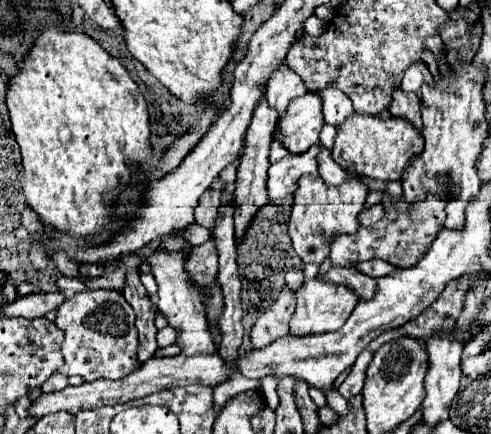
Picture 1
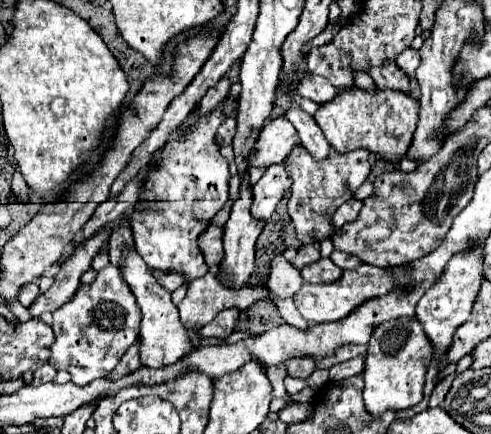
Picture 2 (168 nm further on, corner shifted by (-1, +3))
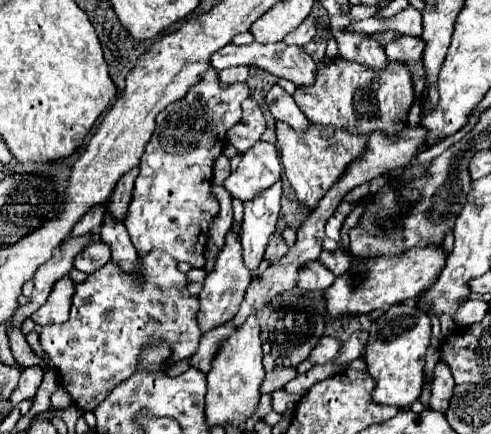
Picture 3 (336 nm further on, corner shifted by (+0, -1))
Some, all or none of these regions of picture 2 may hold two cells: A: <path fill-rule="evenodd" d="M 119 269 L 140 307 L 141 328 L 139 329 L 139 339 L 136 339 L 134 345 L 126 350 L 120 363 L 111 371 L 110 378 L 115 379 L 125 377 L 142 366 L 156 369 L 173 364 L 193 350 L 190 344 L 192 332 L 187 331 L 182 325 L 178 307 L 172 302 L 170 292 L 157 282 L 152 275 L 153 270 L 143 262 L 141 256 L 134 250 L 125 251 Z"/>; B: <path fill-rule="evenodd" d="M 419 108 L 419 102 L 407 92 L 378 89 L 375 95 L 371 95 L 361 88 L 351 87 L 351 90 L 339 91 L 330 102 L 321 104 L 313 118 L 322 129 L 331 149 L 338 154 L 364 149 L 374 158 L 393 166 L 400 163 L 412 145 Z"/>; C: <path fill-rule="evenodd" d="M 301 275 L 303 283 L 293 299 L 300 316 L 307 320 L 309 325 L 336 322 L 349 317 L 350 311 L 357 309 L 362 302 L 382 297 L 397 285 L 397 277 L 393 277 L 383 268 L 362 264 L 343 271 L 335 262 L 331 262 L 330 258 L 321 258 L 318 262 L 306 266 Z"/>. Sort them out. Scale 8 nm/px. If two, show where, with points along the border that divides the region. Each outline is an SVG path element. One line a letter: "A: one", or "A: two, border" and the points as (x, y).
A: two, border (140, 339), (141, 345), (138, 352), (143, 365)
B: one
C: two, border (343, 271), (340, 277), (327, 283), (303, 281)

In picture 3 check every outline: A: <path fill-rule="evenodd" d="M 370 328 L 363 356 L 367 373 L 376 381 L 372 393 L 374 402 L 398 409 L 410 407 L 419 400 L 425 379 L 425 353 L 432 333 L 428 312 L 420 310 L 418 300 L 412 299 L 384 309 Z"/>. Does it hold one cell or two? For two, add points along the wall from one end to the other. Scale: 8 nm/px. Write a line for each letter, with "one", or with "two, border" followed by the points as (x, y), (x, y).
A: one

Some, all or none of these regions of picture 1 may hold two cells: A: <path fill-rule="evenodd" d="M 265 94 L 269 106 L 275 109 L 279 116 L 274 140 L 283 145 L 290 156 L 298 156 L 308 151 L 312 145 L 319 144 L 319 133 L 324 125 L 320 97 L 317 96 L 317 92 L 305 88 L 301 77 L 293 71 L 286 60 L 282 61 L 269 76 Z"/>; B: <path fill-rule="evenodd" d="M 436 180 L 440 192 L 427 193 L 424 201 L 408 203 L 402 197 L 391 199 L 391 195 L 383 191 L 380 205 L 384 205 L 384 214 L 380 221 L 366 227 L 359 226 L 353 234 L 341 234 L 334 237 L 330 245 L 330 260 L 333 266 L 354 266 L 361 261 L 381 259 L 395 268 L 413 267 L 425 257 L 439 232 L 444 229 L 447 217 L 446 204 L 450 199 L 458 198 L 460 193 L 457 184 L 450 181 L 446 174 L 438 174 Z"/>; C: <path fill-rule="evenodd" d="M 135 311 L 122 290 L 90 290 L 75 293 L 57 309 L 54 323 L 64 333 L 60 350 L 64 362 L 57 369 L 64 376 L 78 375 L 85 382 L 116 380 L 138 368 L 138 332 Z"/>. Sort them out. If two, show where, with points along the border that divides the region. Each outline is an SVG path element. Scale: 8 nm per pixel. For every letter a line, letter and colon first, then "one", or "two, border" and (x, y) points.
A: two, border (308, 91), (295, 96), (279, 117)
B: one
C: one

